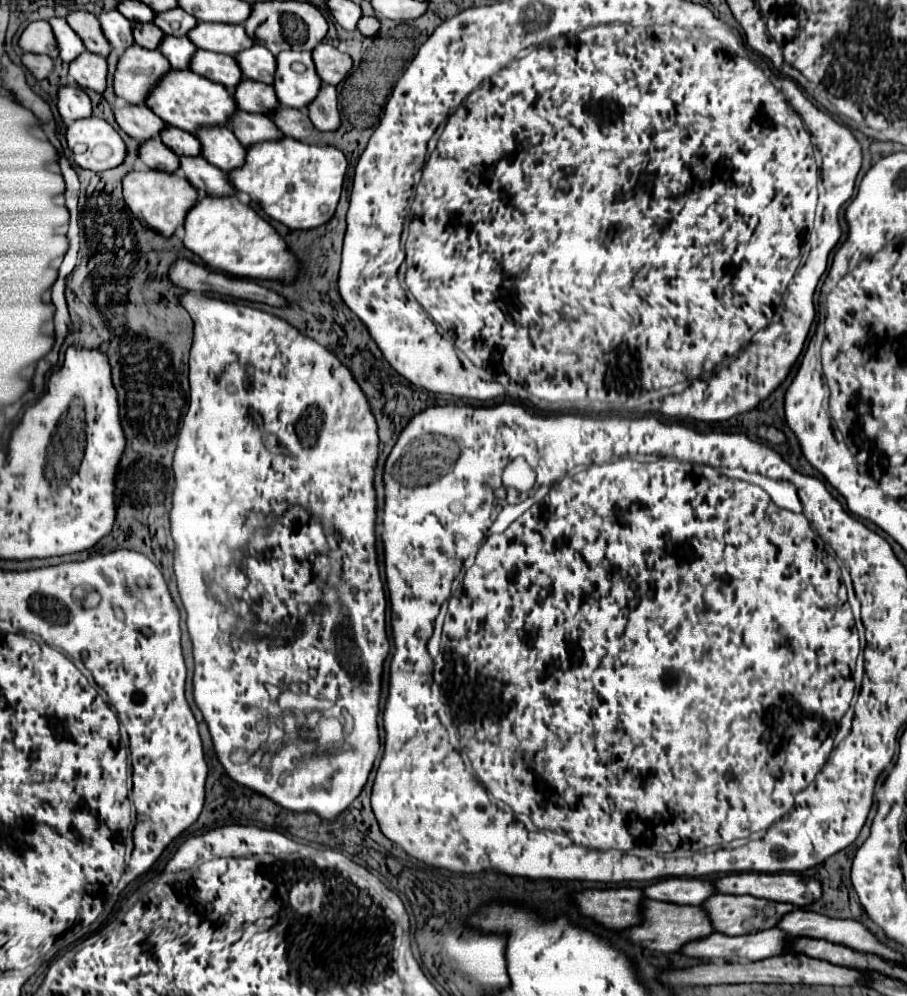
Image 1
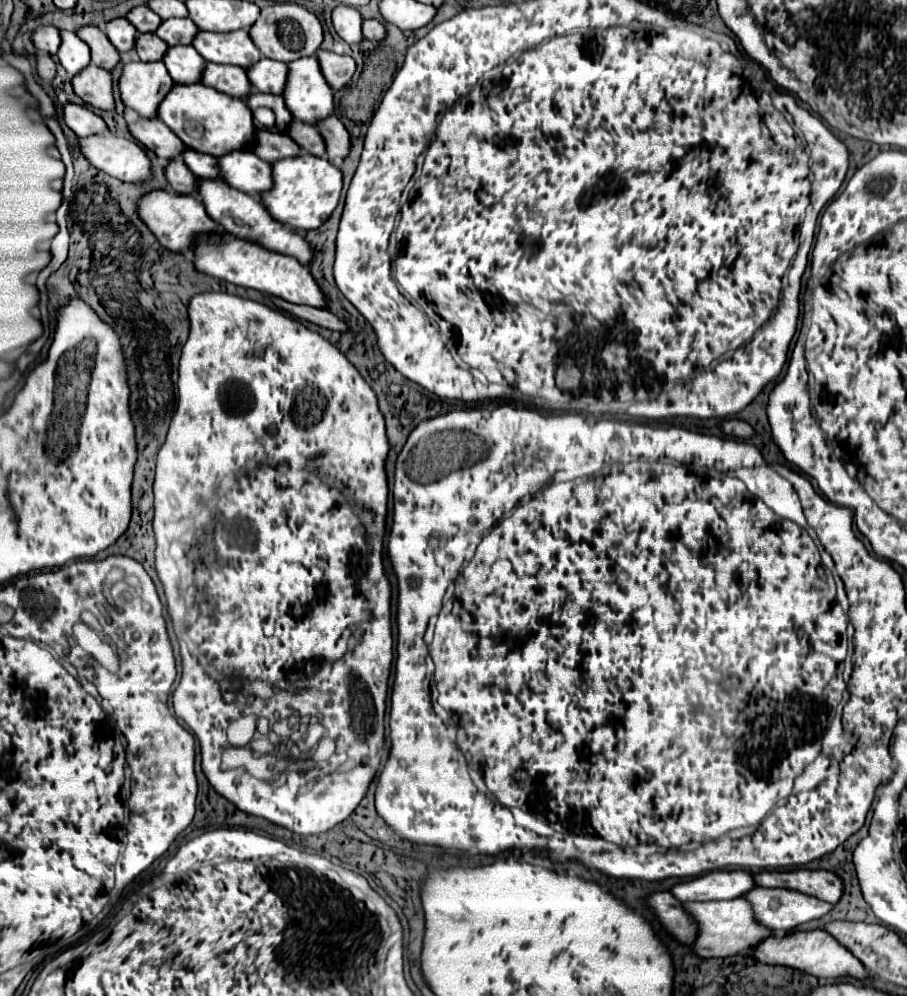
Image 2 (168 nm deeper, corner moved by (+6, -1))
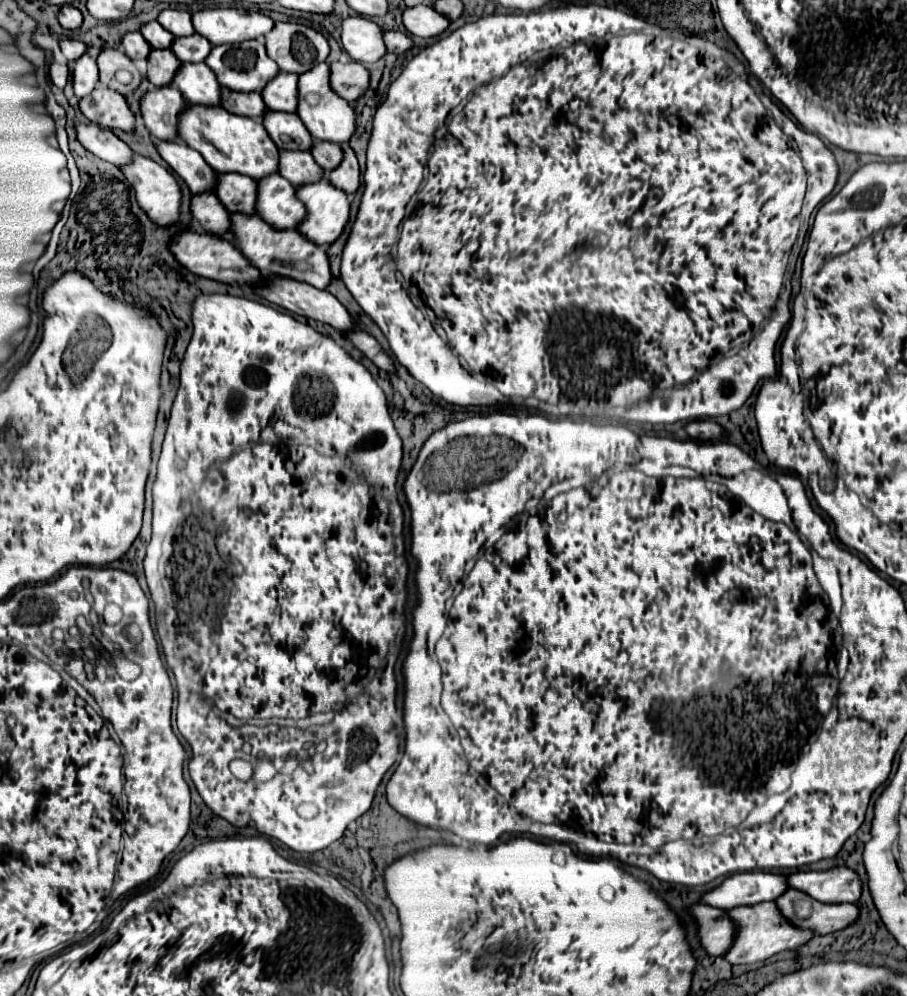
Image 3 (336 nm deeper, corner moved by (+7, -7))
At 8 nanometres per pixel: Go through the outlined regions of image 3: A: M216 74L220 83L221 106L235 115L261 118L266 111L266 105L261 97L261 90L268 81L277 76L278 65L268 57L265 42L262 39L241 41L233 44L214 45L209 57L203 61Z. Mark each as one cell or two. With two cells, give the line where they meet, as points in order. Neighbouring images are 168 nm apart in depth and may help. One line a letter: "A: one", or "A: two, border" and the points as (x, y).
A: two, border (221, 86), (225, 85), (232, 89), (243, 91), (259, 91)

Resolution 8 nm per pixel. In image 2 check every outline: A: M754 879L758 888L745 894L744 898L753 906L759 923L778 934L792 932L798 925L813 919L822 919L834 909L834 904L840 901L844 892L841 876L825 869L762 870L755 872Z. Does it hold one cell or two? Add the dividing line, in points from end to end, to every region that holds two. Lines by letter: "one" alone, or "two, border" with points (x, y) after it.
A: two, border (758, 887), (792, 888), (833, 904)

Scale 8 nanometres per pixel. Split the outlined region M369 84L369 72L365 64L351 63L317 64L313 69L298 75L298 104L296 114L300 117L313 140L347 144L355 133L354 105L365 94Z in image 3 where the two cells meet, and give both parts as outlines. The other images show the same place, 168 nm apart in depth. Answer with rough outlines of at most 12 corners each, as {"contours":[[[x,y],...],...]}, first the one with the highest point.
{"contours":[[[331,63],[330,88],[355,103],[365,94],[365,64]],[[325,62],[298,75],[295,112],[313,140],[347,144],[354,105]]]}

